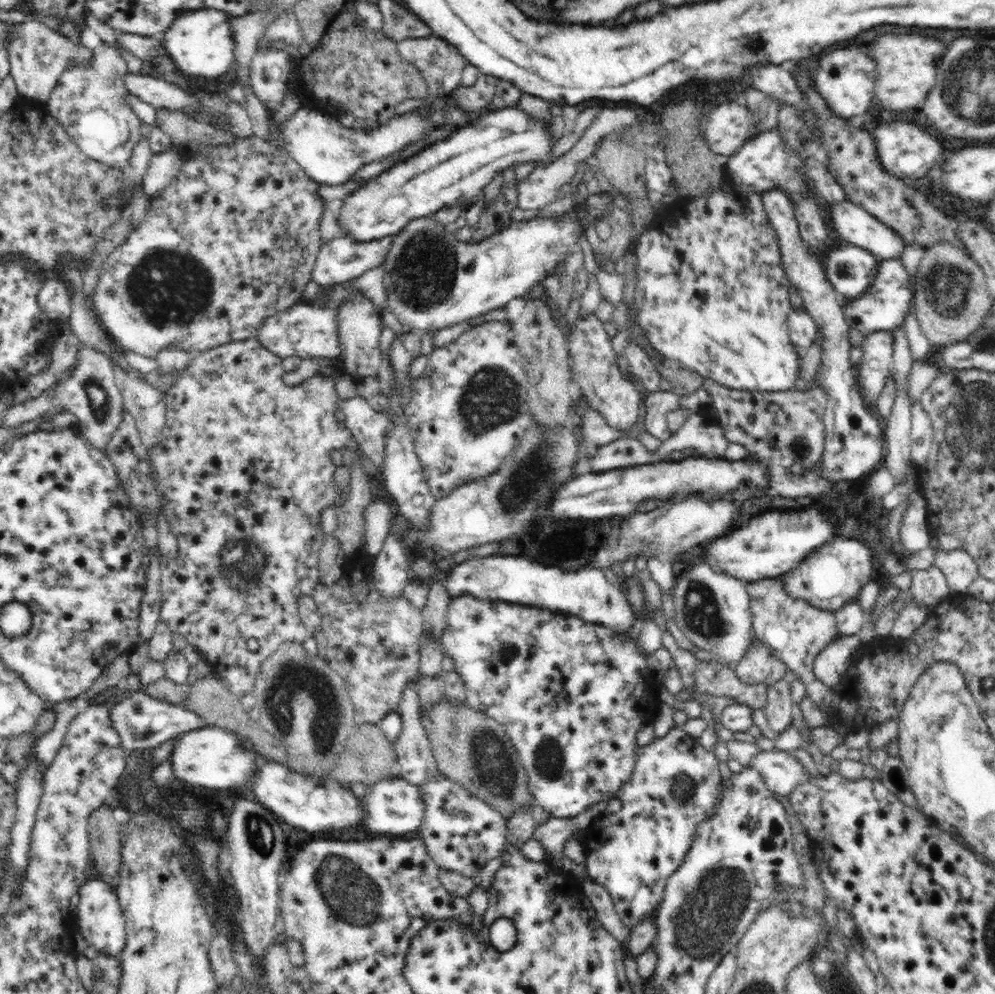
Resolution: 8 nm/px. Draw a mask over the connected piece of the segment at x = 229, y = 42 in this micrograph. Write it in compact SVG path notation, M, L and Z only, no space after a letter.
M201 9L184 14L166 30L161 38L168 64L174 68L174 78L218 78L228 72L234 62L234 34L230 14L216 9Z

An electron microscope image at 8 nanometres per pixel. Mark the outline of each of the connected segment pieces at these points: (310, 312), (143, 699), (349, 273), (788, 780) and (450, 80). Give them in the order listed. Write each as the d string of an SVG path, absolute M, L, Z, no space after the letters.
M305 301L292 305L282 312L265 318L255 337L266 350L273 352L281 359L287 356L299 356L301 359L310 357L338 359L341 355L339 331L337 330L337 309L334 304L315 306Z
M144 690L136 691L111 708L112 728L120 736L123 748L154 748L172 741L179 735L198 730L206 726L202 717L186 710L182 705L166 703L150 697Z
M390 234L370 242L358 242L351 236L334 237L320 246L316 263L312 268L312 281L316 282L318 287L330 287L338 283L346 284L347 281L362 276L364 272L384 264L394 237L395 235Z
M770 750L760 751L750 764L760 773L766 786L774 793L789 795L796 786L806 782L810 774L802 763L796 759L793 751Z
M427 37L422 39L406 38L397 44L398 53L405 59L414 63L424 81L428 83L428 98L434 99L442 96L448 96L449 93L461 84L461 74L466 64L470 62L459 51L447 41L436 37Z

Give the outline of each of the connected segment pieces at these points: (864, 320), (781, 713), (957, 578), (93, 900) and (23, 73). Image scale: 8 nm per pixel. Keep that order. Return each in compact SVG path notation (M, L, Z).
M900 258L880 260L878 274L871 284L867 293L861 297L847 299L844 306L844 320L849 324L851 330L858 330L863 334L876 332L876 330L892 331L902 327L906 313L912 302L912 289L910 289L910 277Z
M788 673L776 684L769 685L767 690L767 703L763 708L768 724L774 732L782 733L792 725L792 704L794 703L791 680L792 675Z
M961 548L944 550L944 558L936 556L936 552L934 552L934 556L934 564L946 575L953 595L967 595L966 588L979 576L978 565L972 555Z
M88 878L77 891L79 904L75 924L88 946L94 947L98 955L120 958L127 944L126 921L121 904L114 889L101 878Z
M30 16L21 25L10 25L14 28L14 35L8 35L9 40L6 46L11 64L10 75L15 80L20 101L46 105L60 74L66 70L66 66L70 64L88 66L90 58L93 57L94 52L62 36L38 16Z

